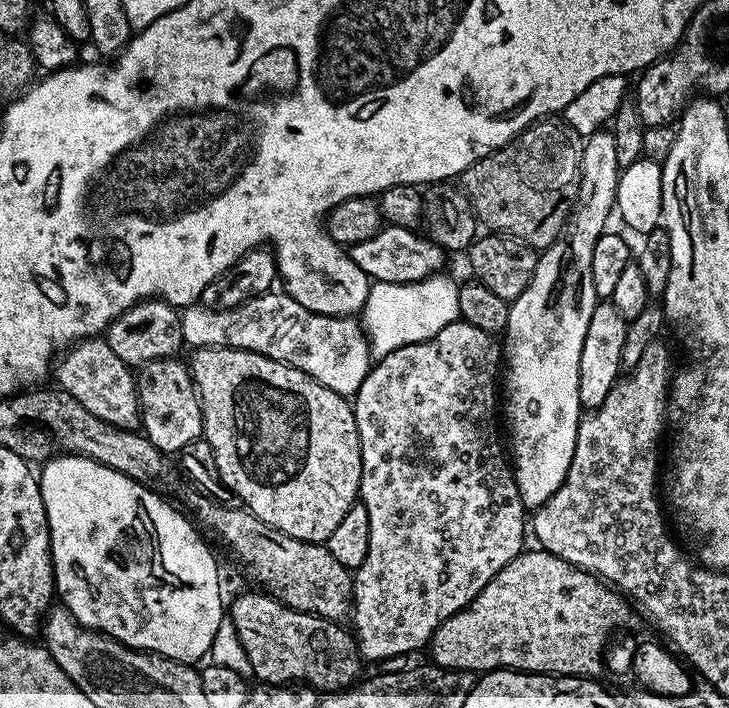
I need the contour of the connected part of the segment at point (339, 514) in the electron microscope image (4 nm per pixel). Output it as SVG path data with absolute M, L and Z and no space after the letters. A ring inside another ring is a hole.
M198 348L191 355L190 371L200 397L200 413L204 423L202 436L203 439L210 442L210 446L214 450L214 462L218 462L218 474L222 474L224 485L232 491L233 497L243 507L254 513L258 519L266 522L271 528L278 529L279 532L290 538L305 540L308 544L327 542L330 534L334 534L338 522L342 522L346 510L350 510L350 506L357 504L360 494L362 450L360 449L356 413L353 405L334 390L322 386L313 376L307 376L306 373L294 366L271 360L257 352L247 352L241 348Z

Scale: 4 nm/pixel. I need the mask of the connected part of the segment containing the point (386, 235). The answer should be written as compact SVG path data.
M381 227L366 242L358 242L347 249L348 257L368 275L369 281L390 282L391 284L413 284L425 280L427 276L437 275L446 259L443 248L437 246L427 235L410 228Z

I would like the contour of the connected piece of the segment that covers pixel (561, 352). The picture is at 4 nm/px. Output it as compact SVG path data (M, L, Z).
M601 130L595 132L594 135L587 137L583 141L582 151L580 156L580 189L576 192L576 205L571 205L570 219L566 224L566 240L568 236L568 248L564 245L563 239L555 240L549 248L543 249L539 253L536 261L536 269L534 270L534 278L530 282L530 286L526 286L526 290L522 290L522 294L518 294L516 300L511 301L509 310L509 320L506 329L506 336L508 336L508 348L506 344L506 376L508 372L508 424L512 427L512 448L510 444L510 463L514 469L516 477L516 485L520 491L520 500L524 504L525 509L535 510L541 508L548 499L555 494L560 487L564 485L566 474L570 470L570 462L574 458L574 446L578 438L578 426L582 419L582 409L580 406L580 399L578 398L578 362L582 354L582 342L586 338L586 326L590 326L590 314L592 313L592 306L594 303L593 297L580 296L580 276L585 275L586 269L590 266L590 255L586 254L586 240L584 244L584 235L588 238L595 237L597 234L605 231L606 225L604 223L608 220L608 211L611 210L612 204L608 200L600 200L600 180L612 180L618 174L618 167L615 162L615 138L613 133L608 130Z

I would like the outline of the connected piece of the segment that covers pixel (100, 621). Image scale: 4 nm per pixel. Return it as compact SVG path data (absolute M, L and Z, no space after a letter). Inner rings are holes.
M61 454L43 461L41 472L38 472L38 483L42 502L48 519L48 543L50 545L50 559L52 573L56 576L55 595L59 603L67 608L76 621L84 628L91 628L93 632L102 632L111 640L125 644L127 648L135 648L141 652L150 652L157 656L164 656L168 660L181 662L197 662L212 651L214 634L218 634L218 626L226 618L226 600L220 597L220 572L216 569L216 560L212 552L200 541L201 533L194 527L193 521L187 515L183 516L176 508L171 508L156 491L147 484L140 484L134 478L114 470L110 466L102 466L85 456L69 456Z

